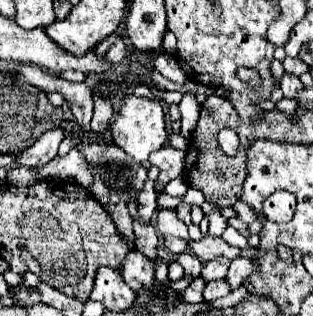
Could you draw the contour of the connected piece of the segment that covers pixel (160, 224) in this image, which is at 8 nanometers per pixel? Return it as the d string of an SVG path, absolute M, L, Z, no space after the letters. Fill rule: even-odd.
M174 208L156 209L151 222L162 236L174 234L174 236L180 236L180 238L188 238L188 226L178 218L178 214L176 214ZM156 211L158 211L158 218Z

